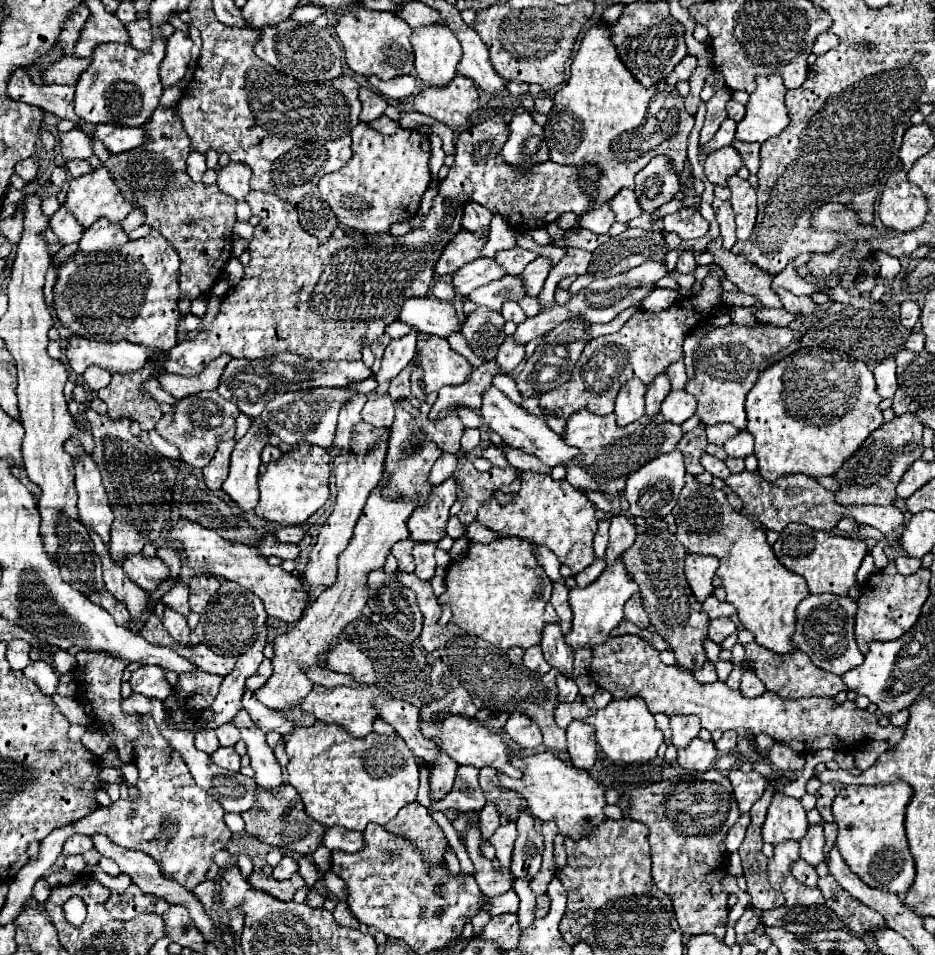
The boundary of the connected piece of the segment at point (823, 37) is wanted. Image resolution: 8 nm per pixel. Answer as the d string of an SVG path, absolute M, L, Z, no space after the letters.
M827 31L827 33L821 33L821 35L815 39L815 43L813 43L813 53L815 53L815 55L821 55L821 53L825 53L825 51L829 51L829 49L835 49L837 45L839 45L839 37L837 37L835 33Z

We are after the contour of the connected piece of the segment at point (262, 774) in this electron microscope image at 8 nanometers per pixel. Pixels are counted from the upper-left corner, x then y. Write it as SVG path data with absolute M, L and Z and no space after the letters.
M241 709L233 717L233 725L241 731L241 741L247 747L247 755L251 759L257 785L267 789L277 789L279 785L283 785L281 767L273 755L273 749L267 745L265 733L259 731L259 727L255 727L255 723L251 721L245 709Z

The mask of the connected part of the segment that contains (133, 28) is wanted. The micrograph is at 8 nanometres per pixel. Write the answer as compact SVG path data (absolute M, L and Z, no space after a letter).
M135 19L131 23L125 25L127 33L129 33L129 43L135 47L135 49L141 49L145 51L149 45L151 45L151 25L147 23L147 19Z

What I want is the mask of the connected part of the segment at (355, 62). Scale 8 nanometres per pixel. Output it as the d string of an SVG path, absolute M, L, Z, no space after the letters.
M363 5L353 7L337 21L335 33L343 45L347 65L357 75L377 75L379 79L393 79L397 75L411 75L413 73L413 47L411 47L411 33L413 29L407 25L405 19L391 11L371 11Z

